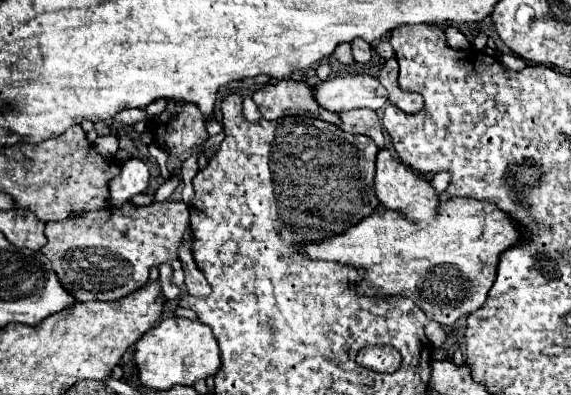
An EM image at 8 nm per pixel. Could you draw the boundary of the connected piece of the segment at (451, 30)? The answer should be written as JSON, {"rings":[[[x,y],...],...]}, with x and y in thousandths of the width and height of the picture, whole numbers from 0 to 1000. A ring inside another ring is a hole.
{"rings":[[[779,68],[778,84],[781,89],[783,109],[792,122],[802,127],[820,127],[825,122],[825,109],[820,104],[818,94],[799,68]]]}

